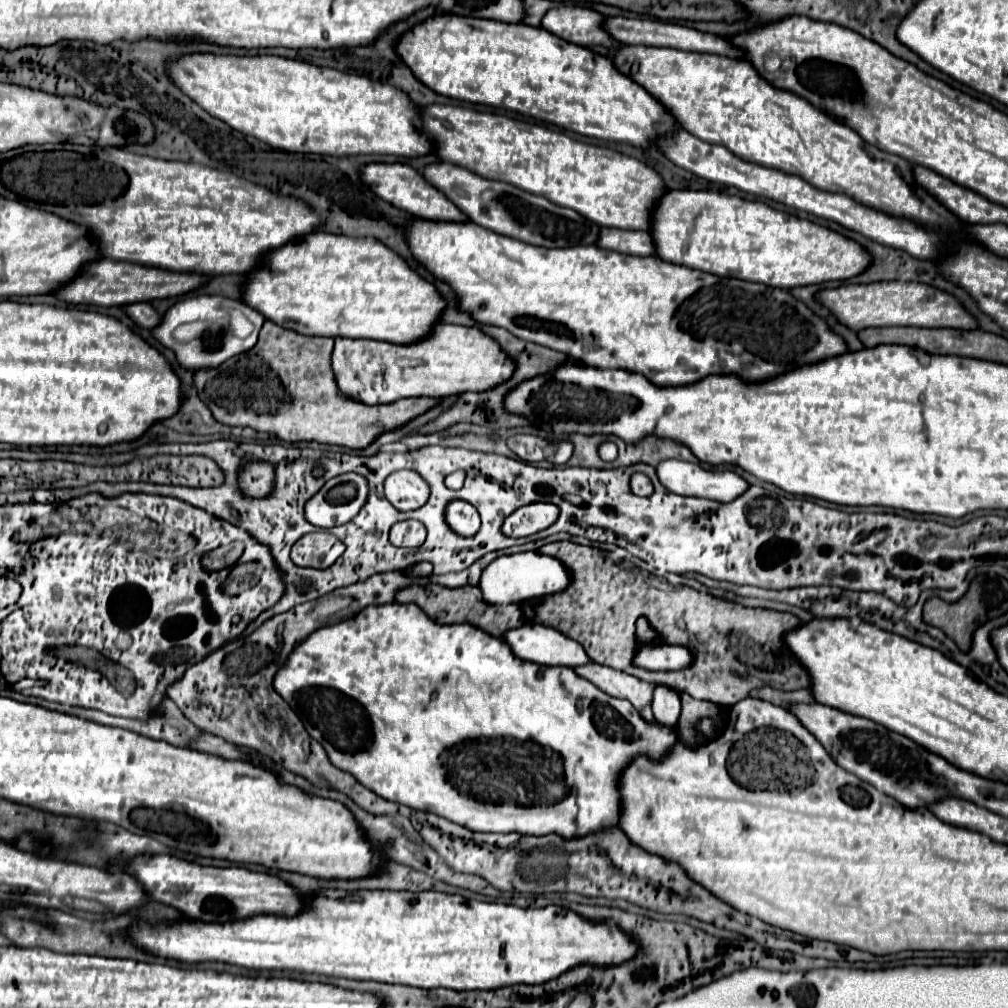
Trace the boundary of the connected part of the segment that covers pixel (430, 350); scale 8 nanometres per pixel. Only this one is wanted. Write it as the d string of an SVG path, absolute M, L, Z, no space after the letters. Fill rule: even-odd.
M436 324L430 334L412 344L336 338L332 370L338 390L348 398L364 404L386 404L410 396L444 398L460 392L482 392L508 380L514 364L496 340L482 334L478 326Z

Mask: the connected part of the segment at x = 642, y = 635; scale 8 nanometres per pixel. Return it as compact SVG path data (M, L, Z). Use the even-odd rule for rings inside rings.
M640 616L638 622L636 622L636 642L638 644L648 644L648 642L654 642L656 638L658 638L656 630L652 630L648 620L644 616Z

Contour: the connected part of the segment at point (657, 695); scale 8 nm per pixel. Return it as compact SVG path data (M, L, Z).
M656 686L652 696L652 712L660 724L674 726L680 716L680 694L666 686Z

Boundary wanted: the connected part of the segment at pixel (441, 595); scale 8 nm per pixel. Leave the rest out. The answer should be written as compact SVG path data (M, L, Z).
M428 584L428 586L410 586L406 590L400 590L396 594L396 602L400 604L418 604L434 622L438 624L456 624L456 622L466 622L472 626L478 626L480 630L504 638L504 634L512 628L524 626L524 616L518 604L508 604L508 606L496 606L488 604L480 596L480 588L476 586L462 586L462 588L444 588L438 584Z

